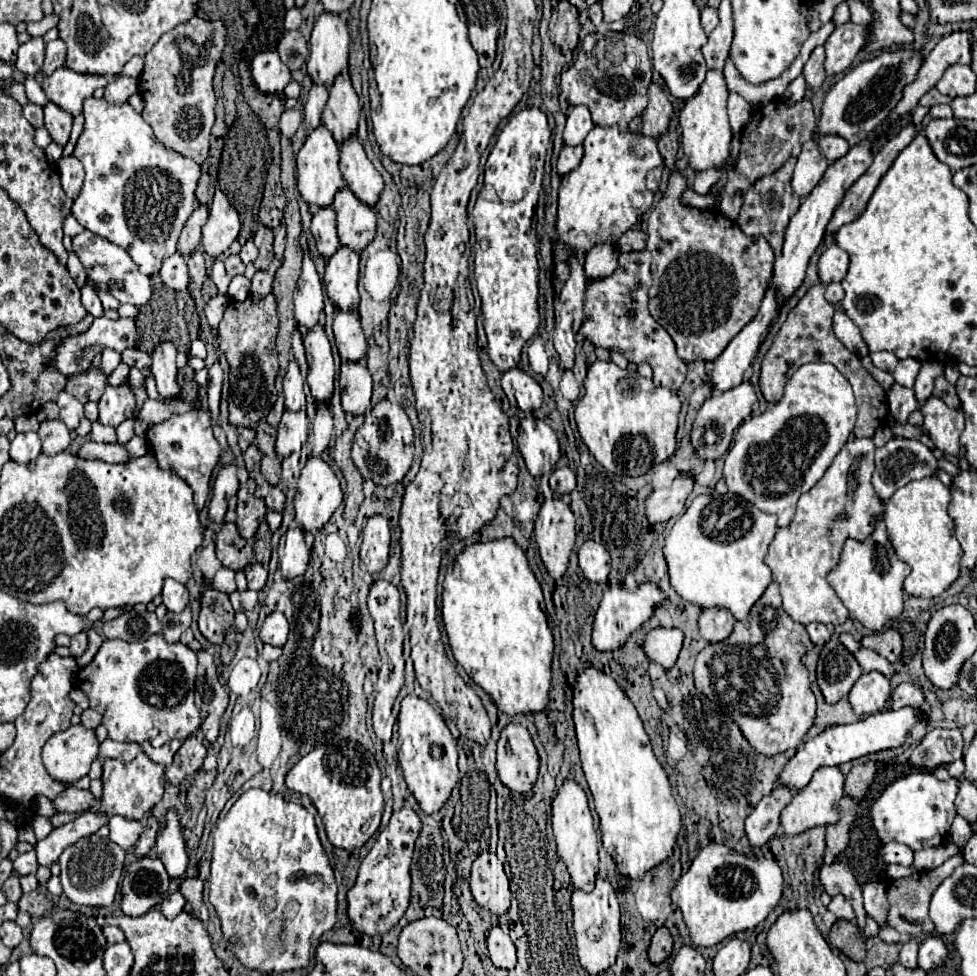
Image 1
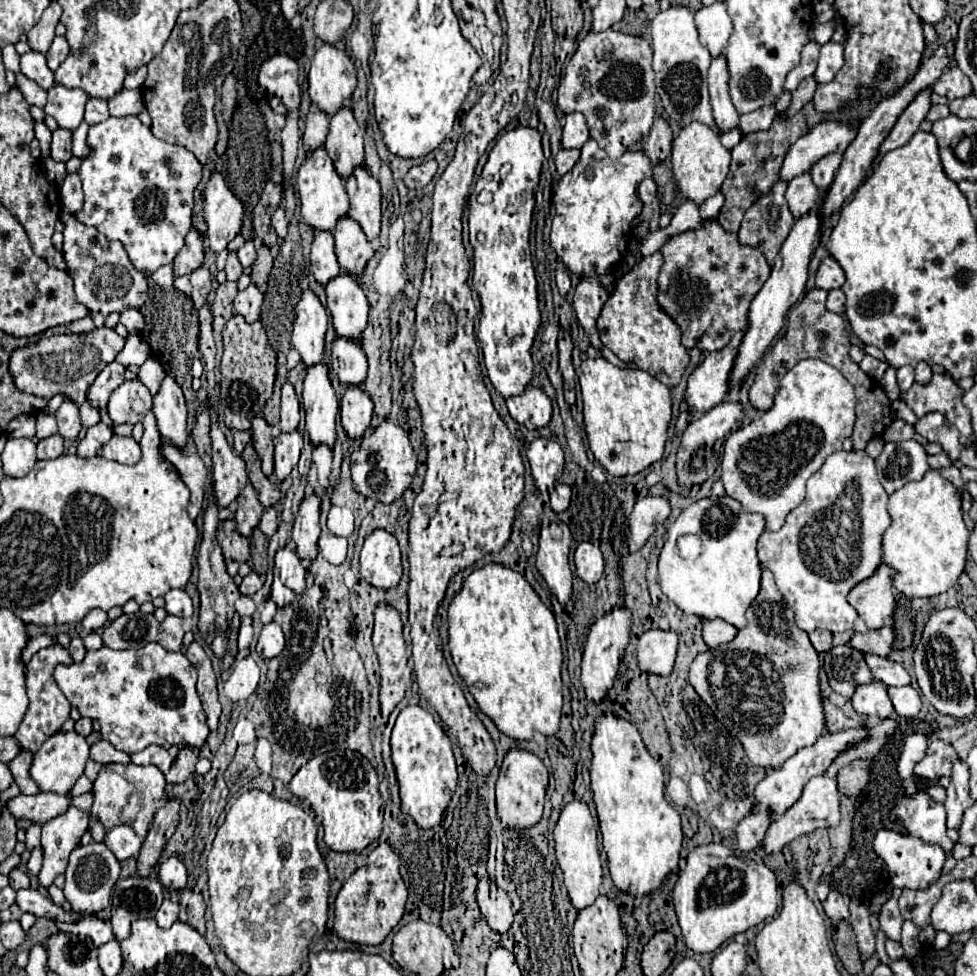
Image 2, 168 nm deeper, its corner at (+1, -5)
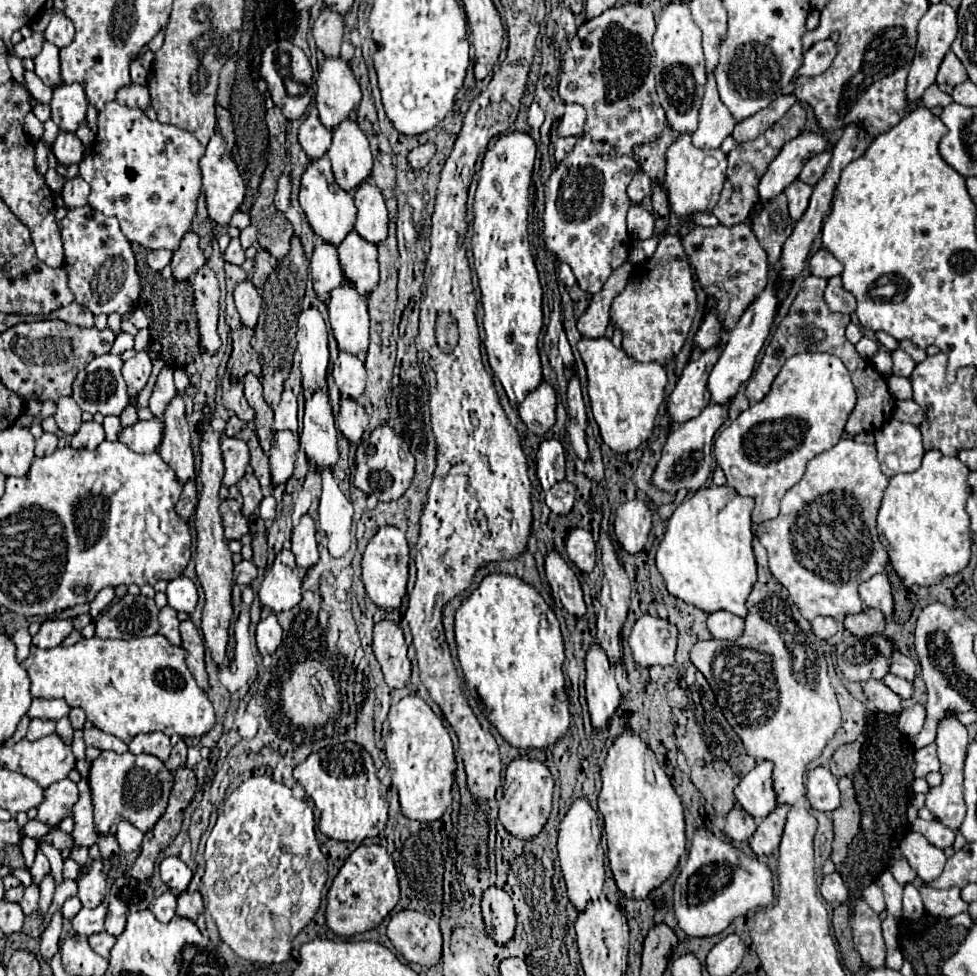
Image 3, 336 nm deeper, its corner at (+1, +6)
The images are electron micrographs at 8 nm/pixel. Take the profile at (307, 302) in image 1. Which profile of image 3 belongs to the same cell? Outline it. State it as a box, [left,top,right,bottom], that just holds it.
[297,308,327,394]

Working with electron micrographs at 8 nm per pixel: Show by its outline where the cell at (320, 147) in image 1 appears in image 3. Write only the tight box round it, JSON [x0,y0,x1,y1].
[299,156,355,246]

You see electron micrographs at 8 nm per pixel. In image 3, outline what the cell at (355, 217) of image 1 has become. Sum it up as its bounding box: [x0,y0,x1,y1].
[337,230,379,296]

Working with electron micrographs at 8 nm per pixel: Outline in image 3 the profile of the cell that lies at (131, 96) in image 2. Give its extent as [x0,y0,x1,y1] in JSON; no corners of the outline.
[115,84,149,110]

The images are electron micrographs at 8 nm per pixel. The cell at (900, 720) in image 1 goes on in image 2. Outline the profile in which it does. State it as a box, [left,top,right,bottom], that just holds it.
[755,729,867,817]

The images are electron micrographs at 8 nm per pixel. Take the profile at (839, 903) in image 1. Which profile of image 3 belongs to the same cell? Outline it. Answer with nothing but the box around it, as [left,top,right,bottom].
[819,872,849,908]

